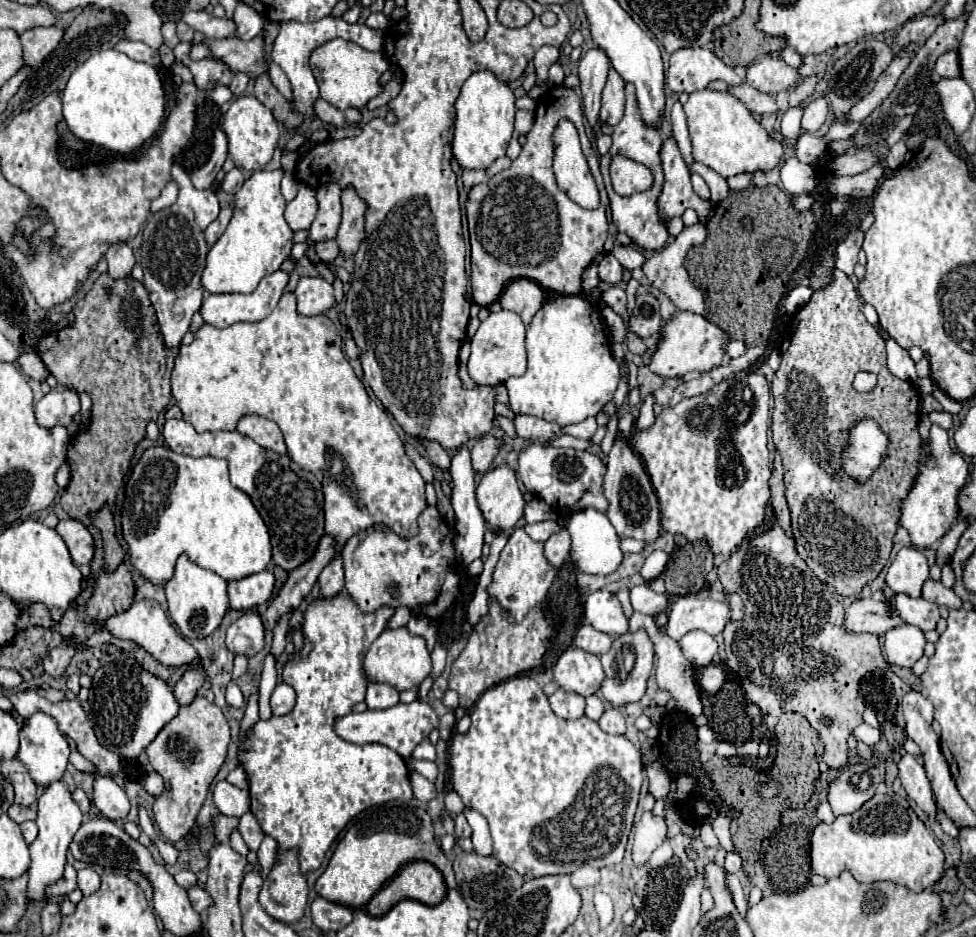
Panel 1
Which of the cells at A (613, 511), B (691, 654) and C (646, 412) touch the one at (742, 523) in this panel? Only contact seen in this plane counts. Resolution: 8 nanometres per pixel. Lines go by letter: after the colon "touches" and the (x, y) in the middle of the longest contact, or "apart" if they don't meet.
A: touches (650, 482)
B: apart
C: touches (646, 427)

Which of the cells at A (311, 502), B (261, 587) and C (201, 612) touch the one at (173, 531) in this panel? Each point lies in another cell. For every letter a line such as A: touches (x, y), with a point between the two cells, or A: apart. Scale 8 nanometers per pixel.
A: touches (233, 485)
B: touches (248, 575)
C: touches (197, 565)

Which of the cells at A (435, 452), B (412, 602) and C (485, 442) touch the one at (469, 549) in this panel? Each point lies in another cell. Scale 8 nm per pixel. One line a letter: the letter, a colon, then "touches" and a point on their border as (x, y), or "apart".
A: touches (450, 461)
B: touches (454, 545)
C: touches (471, 460)

